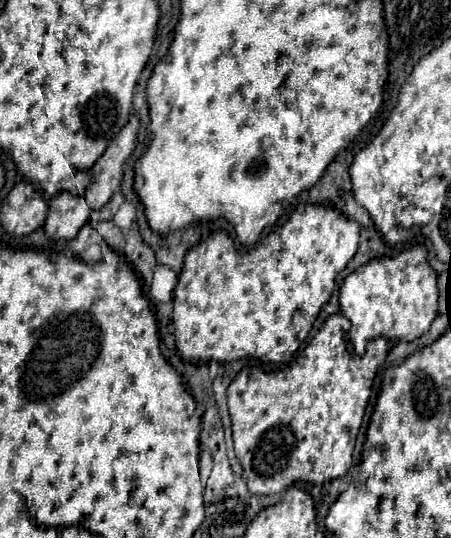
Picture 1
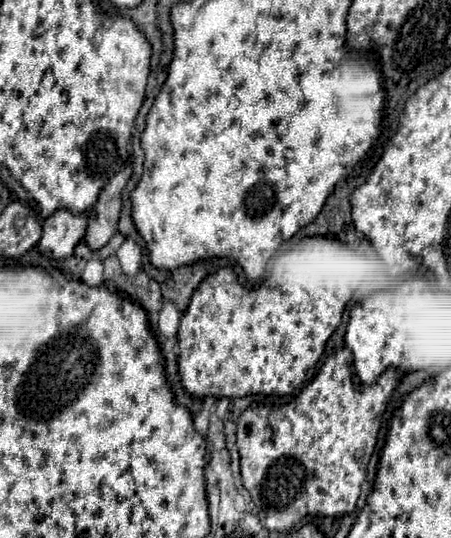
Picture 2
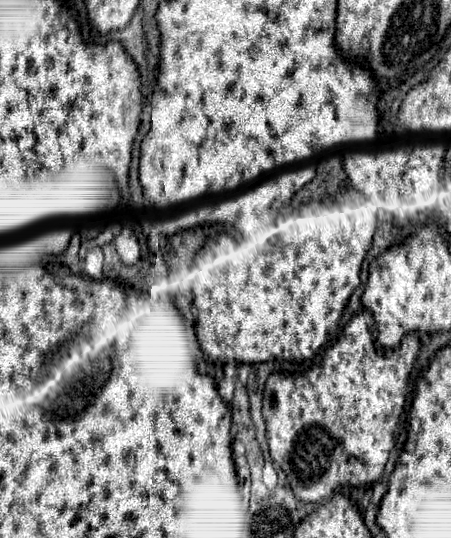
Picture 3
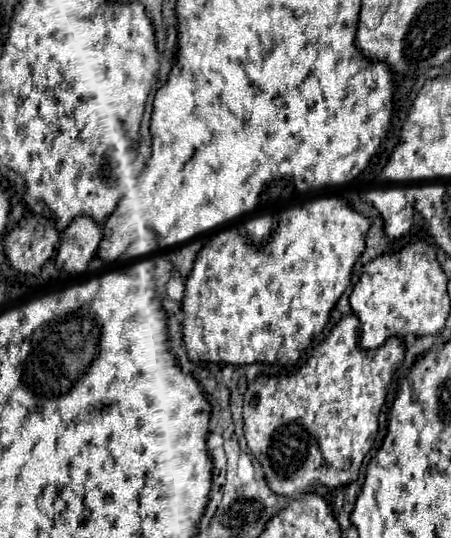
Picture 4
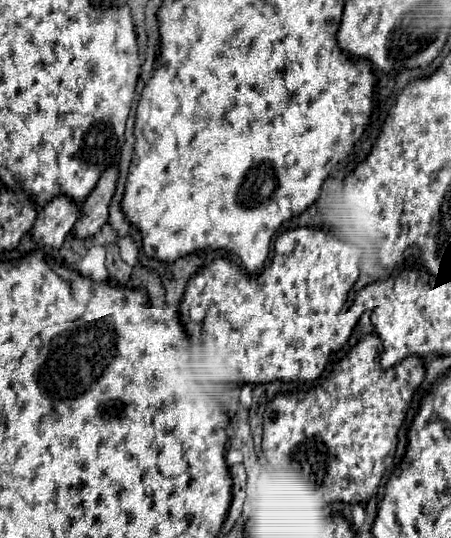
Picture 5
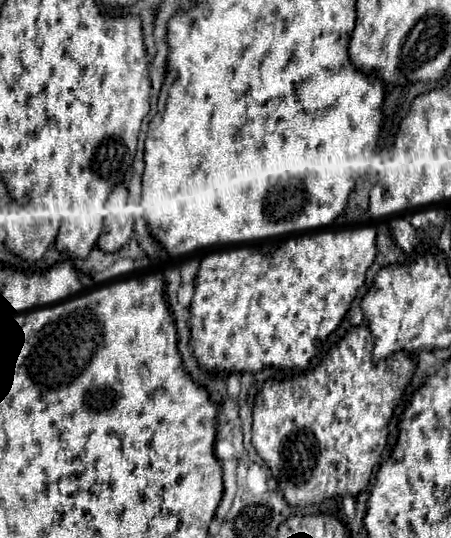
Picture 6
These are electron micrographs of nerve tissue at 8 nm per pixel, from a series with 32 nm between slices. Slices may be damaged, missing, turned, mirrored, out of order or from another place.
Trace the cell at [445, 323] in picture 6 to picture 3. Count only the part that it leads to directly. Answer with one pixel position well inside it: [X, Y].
[420, 287]

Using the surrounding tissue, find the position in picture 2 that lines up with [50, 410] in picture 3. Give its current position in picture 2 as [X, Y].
[27, 411]

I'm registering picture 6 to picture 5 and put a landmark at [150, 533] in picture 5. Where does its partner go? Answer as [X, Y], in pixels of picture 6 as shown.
[141, 529]

